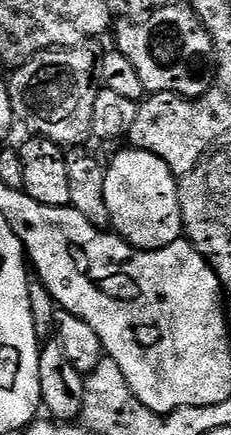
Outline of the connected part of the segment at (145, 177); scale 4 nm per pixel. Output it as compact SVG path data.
M126 148L108 162L105 204L112 229L130 245L141 250L161 249L183 234L179 208L178 177L159 156L145 150Z

